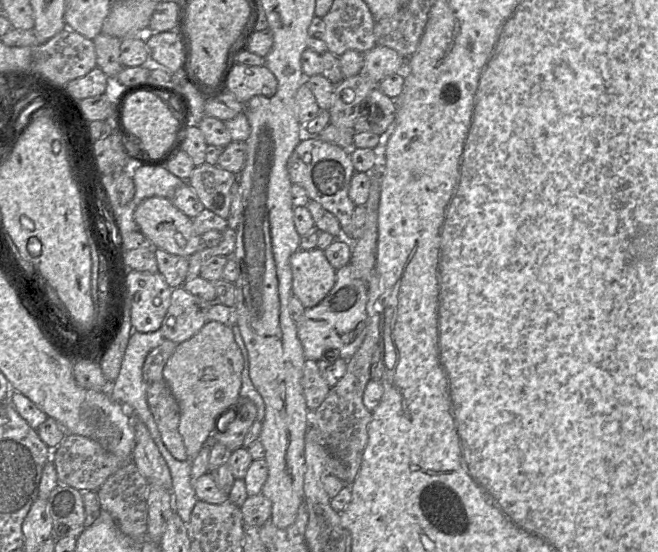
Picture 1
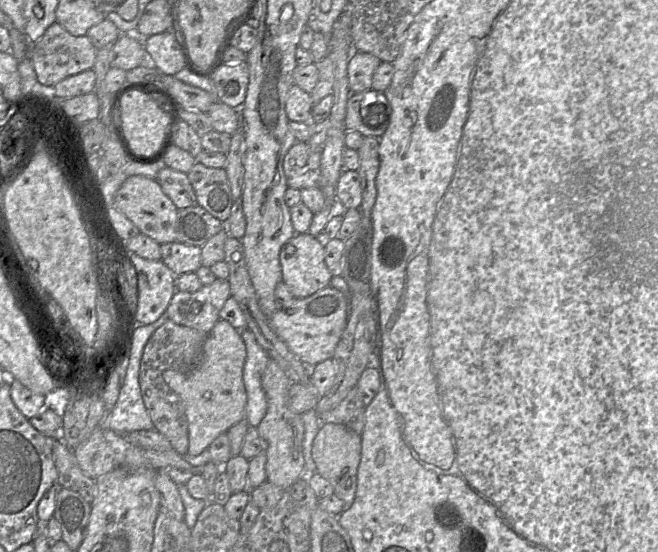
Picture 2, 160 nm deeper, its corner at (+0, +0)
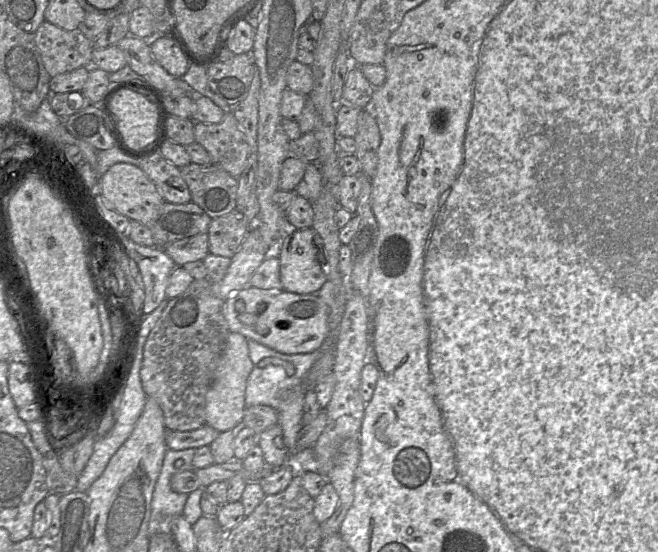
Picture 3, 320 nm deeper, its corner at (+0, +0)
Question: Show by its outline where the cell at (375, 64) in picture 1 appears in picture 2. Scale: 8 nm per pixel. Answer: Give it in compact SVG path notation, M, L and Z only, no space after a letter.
M353 52L348 64L348 78L351 93L372 89L373 75L382 61L365 52Z

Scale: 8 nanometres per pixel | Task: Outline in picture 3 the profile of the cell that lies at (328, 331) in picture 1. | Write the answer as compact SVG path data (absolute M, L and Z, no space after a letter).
M246 286L225 300L223 315L230 332L237 332L283 354L317 350L329 336L328 306L313 294L266 291Z

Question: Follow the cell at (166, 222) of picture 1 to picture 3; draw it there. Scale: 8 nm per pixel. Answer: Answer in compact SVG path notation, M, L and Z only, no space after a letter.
M116 163L111 166L99 180L99 192L116 212L145 226L150 226L155 221L165 202L155 184L140 167L129 163Z

